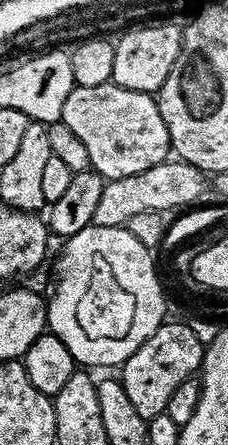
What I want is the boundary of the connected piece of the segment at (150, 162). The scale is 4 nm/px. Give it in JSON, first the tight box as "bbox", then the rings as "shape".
{"bbox":[61,82,172,181],"shape":[[[113,82],[98,86],[75,86],[68,94],[68,102],[64,102],[61,123],[66,124],[68,126],[68,130],[72,130],[72,134],[76,134],[76,138],[80,138],[80,142],[84,142],[84,146],[88,146],[90,168],[95,172],[99,172],[107,181],[127,178],[128,175],[140,174],[141,171],[148,170],[149,167],[156,166],[158,163],[166,162],[172,152],[170,139],[168,138],[168,126],[164,126],[164,118],[160,118],[160,110],[158,109],[157,99],[155,99],[155,97],[149,92],[124,90],[119,84],[115,84]]]}

